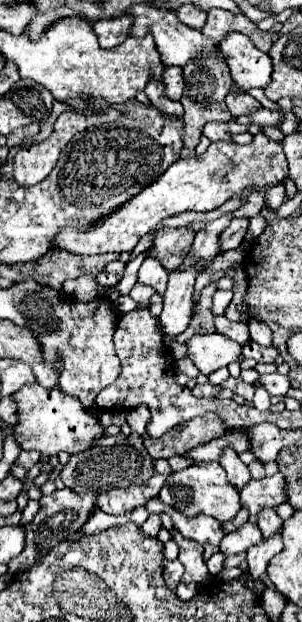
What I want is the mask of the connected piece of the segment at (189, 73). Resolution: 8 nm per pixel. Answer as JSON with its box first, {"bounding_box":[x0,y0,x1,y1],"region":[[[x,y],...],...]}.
{"bounding_box":[182,56,232,150],"region":[[[206,56],[206,58],[196,58],[190,60],[184,66],[184,94],[182,94],[182,106],[184,106],[184,146],[194,150],[200,142],[202,128],[208,122],[228,122],[232,120],[232,114],[226,108],[226,94],[232,88],[232,78],[230,72],[226,72],[226,64],[222,60],[216,60],[216,56]]]}

